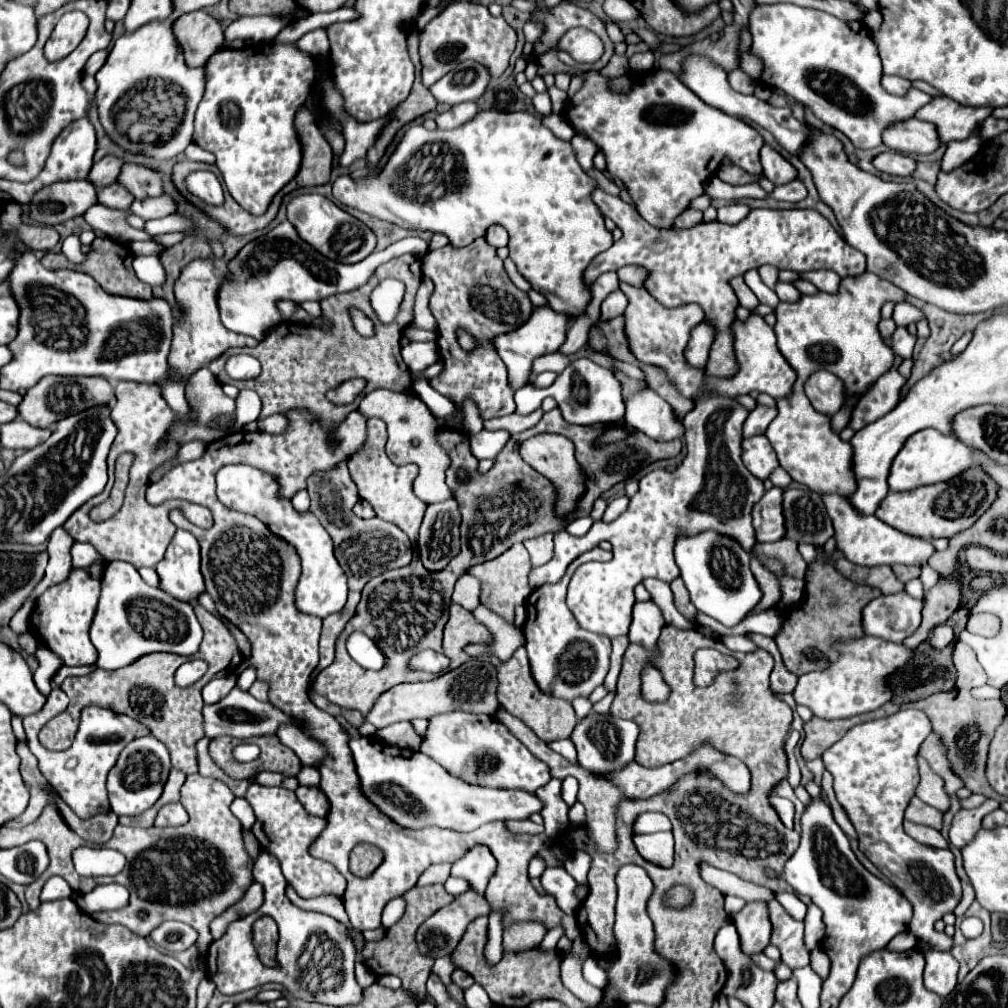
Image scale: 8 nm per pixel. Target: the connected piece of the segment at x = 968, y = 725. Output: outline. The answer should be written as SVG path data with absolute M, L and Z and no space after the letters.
M956 643L954 647L954 665L958 669L958 678L956 685L952 691L948 693L936 693L936 695L950 695L950 697L926 697L922 701L910 703L906 707L914 707L914 709L922 709L926 711L926 715L932 721L934 731L942 737L944 745L948 747L948 759L952 761L952 769L954 773L964 781L964 785L972 791L972 793L982 793L990 799L1002 801L1002 797L988 785L986 781L986 755L988 755L988 745L994 737L996 727L1002 723L1002 717L1006 713L1006 707L1002 701L982 701L982 699L974 699L972 697L972 687L980 687L986 685L986 673L980 667L976 653L970 645L966 643Z

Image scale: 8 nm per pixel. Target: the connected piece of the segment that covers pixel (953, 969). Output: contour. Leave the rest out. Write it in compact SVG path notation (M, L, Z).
M926 951L926 969L924 969L924 985L928 991L946 997L958 979L956 959L946 951Z

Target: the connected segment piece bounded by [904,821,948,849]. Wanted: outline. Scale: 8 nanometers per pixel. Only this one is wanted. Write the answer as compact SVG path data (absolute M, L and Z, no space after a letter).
M906 821L904 831L912 839L916 839L918 843L924 843L924 845L930 845L930 847L936 847L936 849L946 849L948 847L948 841L942 837L942 833L932 829L932 827L924 827L924 825L916 825L916 823Z

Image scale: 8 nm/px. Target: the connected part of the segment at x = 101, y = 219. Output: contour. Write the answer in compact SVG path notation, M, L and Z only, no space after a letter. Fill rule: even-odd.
M94 205L90 207L84 217L86 221L100 231L102 235L110 237L110 239L122 239L122 241L152 241L152 235L148 235L146 231L138 231L134 227L128 225L128 215L130 211L122 211L122 209L108 209L106 205Z

